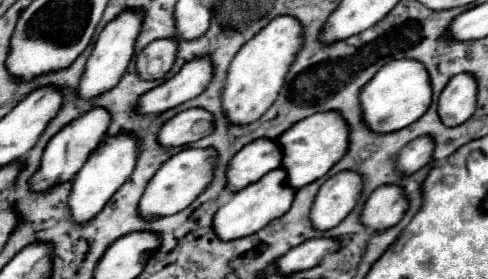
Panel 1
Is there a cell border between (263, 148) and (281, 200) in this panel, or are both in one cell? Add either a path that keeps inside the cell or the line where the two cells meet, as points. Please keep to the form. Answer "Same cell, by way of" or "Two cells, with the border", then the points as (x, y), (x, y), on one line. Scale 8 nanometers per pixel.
Two cells, with the border (231, 194), (252, 186), (252, 183), (260, 182), (264, 175), (281, 168)

